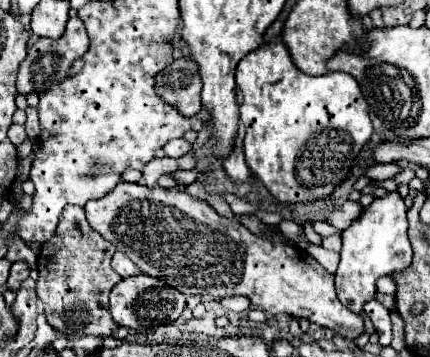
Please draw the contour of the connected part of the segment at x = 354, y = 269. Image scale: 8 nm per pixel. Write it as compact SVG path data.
M388 192L384 198L376 198L366 210L364 218L358 218L348 230L342 232L342 252L336 272L336 294L338 300L356 314L362 312L364 304L376 296L376 280L392 276L408 268L412 260L412 248L406 236L408 220L406 206L398 192Z

